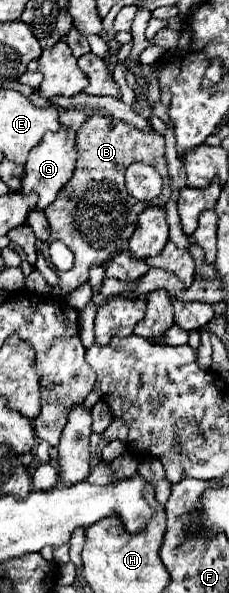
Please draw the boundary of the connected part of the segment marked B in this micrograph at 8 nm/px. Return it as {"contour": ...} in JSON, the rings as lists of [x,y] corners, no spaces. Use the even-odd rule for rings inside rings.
{"contour":[[[93,115],[77,132],[76,143],[79,145],[79,159],[75,175],[61,189],[57,199],[45,209],[51,225],[51,235],[47,241],[41,243],[41,253],[51,269],[55,269],[49,259],[49,245],[53,241],[63,241],[75,255],[75,263],[69,271],[55,271],[59,277],[59,287],[65,295],[69,295],[79,285],[87,283],[91,265],[103,265],[115,253],[125,249],[125,241],[133,235],[137,227],[139,213],[149,205],[135,201],[127,193],[123,179],[125,169],[135,161],[143,161],[145,165],[157,169],[157,173],[163,177],[163,189],[169,189],[165,141],[163,135],[159,135],[157,131],[143,133],[125,121]]]}

